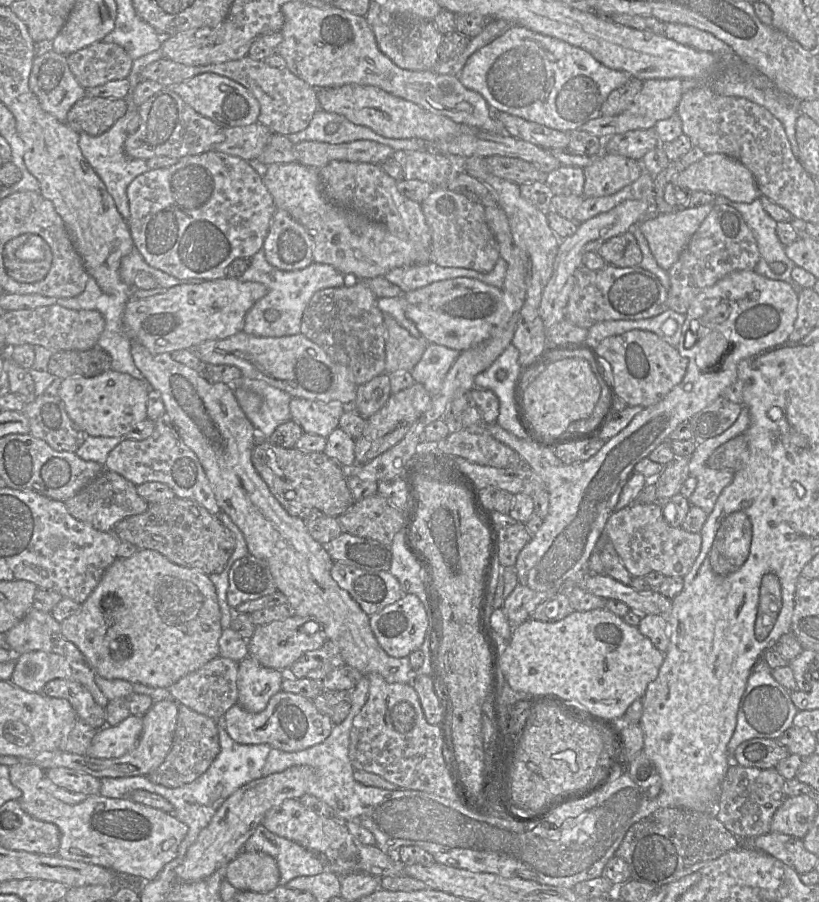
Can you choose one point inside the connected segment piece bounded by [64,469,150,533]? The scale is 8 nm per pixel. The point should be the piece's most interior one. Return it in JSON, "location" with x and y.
{"location":[109,498]}

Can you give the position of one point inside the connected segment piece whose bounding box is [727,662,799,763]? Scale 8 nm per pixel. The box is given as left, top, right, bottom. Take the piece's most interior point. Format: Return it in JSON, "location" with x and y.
{"location":[766,710]}

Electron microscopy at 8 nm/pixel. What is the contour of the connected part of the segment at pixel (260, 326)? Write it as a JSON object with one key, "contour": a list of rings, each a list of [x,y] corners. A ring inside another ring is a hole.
{"contour":[[[263,248],[250,259],[250,266],[238,279],[259,282],[268,288],[268,293],[245,316],[243,331],[251,335],[282,337],[300,333],[303,313],[312,296],[318,290],[349,284],[349,278],[332,265],[313,262],[302,270],[283,271],[268,263]]]}

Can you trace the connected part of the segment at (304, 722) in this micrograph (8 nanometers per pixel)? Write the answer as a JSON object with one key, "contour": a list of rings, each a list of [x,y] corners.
{"contour":[[[282,690],[274,694],[267,707],[259,713],[249,712],[235,704],[225,713],[223,725],[229,736],[239,744],[268,744],[285,752],[305,750],[323,742],[334,726],[328,716],[316,709],[312,700]]]}

